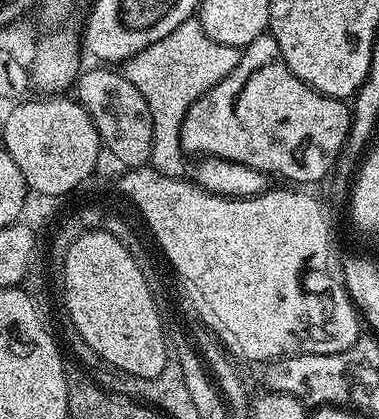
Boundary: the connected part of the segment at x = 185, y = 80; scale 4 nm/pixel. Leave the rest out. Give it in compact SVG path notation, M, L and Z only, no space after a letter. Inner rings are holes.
M190 18L166 37L150 43L125 61L122 71L133 82L150 108L152 144L150 166L166 177L182 178L184 151L180 144L181 124L190 106L230 74L240 61L241 49L214 42L202 30L199 19Z

